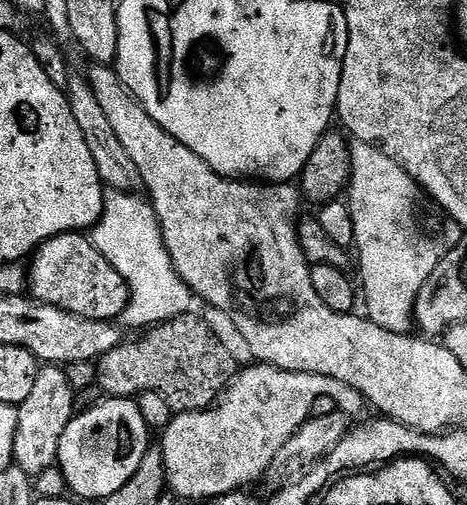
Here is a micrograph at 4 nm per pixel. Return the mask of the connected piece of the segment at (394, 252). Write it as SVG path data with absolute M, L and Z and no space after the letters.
M351 140L350 184L348 186L348 206L352 225L355 228L354 245L358 249L358 265L362 268L360 293L366 296L365 316L389 333L410 333L415 324L414 304L432 271L438 266L440 249L437 249L424 234L418 230L419 186L384 151L363 141Z

